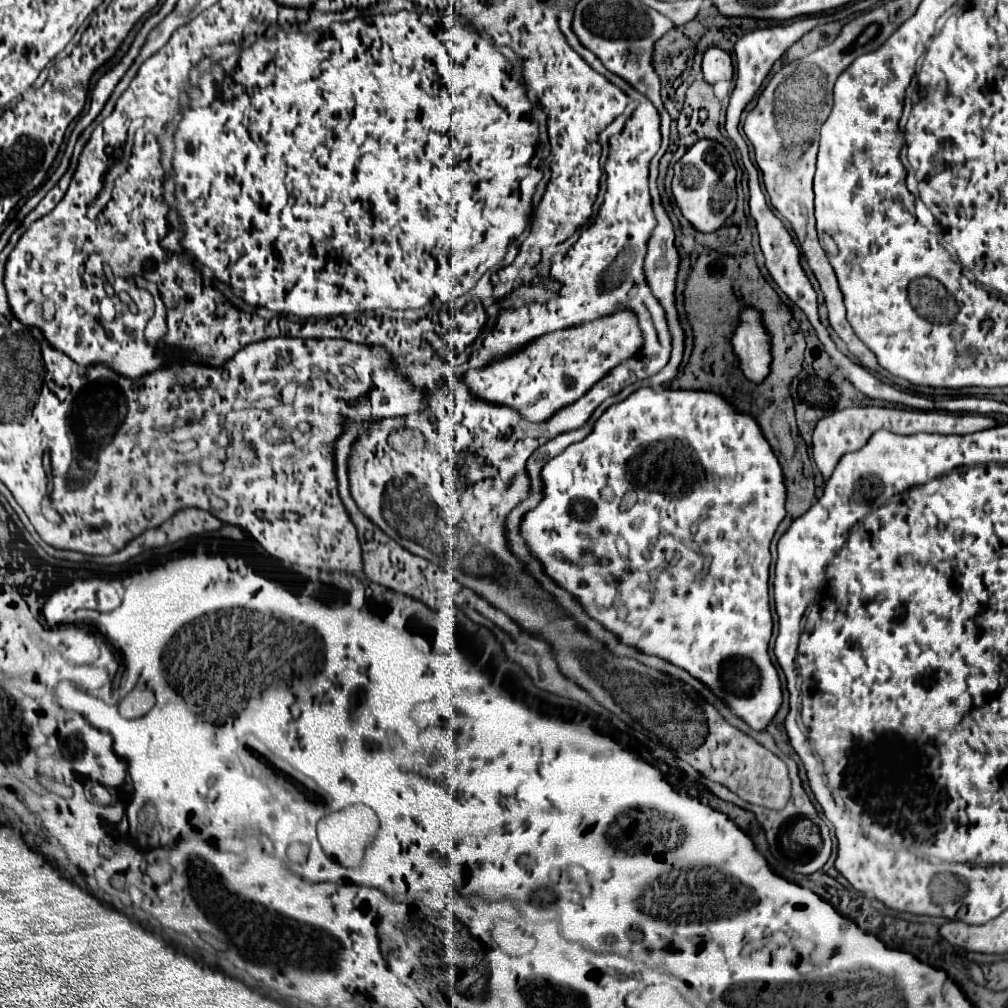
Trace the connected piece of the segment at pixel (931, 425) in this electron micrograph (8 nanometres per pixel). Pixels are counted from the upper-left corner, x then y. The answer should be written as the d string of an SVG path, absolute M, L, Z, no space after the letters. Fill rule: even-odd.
M866 406L866 408L844 408L838 410L826 418L822 418L812 434L812 450L814 460L822 476L828 480L832 470L836 468L838 460L848 454L860 450L874 432L880 428L890 430L894 434L918 434L918 432L930 432L930 434L970 434L984 428L992 428L996 422L990 416L978 416L978 414L948 414L948 412L924 412L924 410L908 410L908 408L878 408L878 406Z

